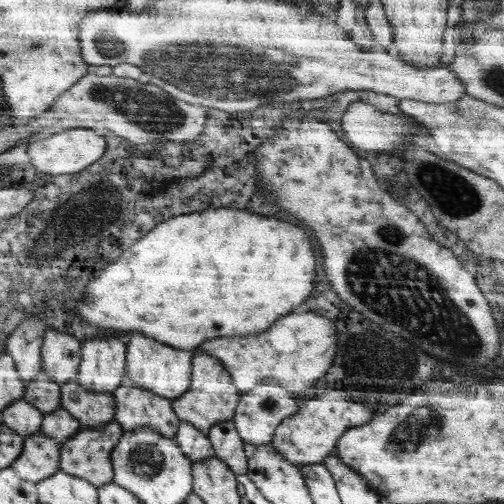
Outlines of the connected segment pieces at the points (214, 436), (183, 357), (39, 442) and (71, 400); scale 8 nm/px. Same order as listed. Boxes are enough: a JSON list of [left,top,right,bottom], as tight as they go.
[[207,419,248,474],[125,334,193,400],[11,431,61,483],[60,376,116,428]]

